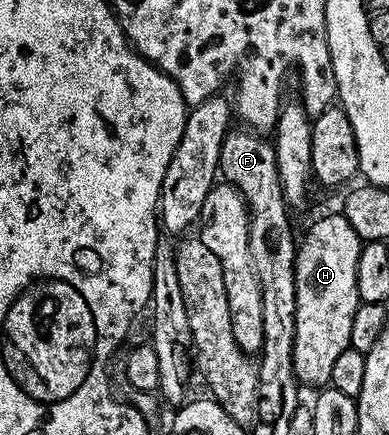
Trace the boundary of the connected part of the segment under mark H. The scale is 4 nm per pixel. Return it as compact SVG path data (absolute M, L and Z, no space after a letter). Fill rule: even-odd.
M336 214L336 216L324 216L321 220L316 220L312 224L312 229L308 232L308 237L303 238L302 243L296 249L296 333L294 334L294 370L296 371L296 379L301 385L307 386L307 384L320 384L316 386L324 386L331 381L331 371L334 370L334 364L336 363L338 356L350 348L350 326L354 326L354 314L358 310L358 306L361 304L361 298L358 294L358 254L360 253L360 245L362 241L358 234L354 234L354 226L350 226L350 222L342 214Z

